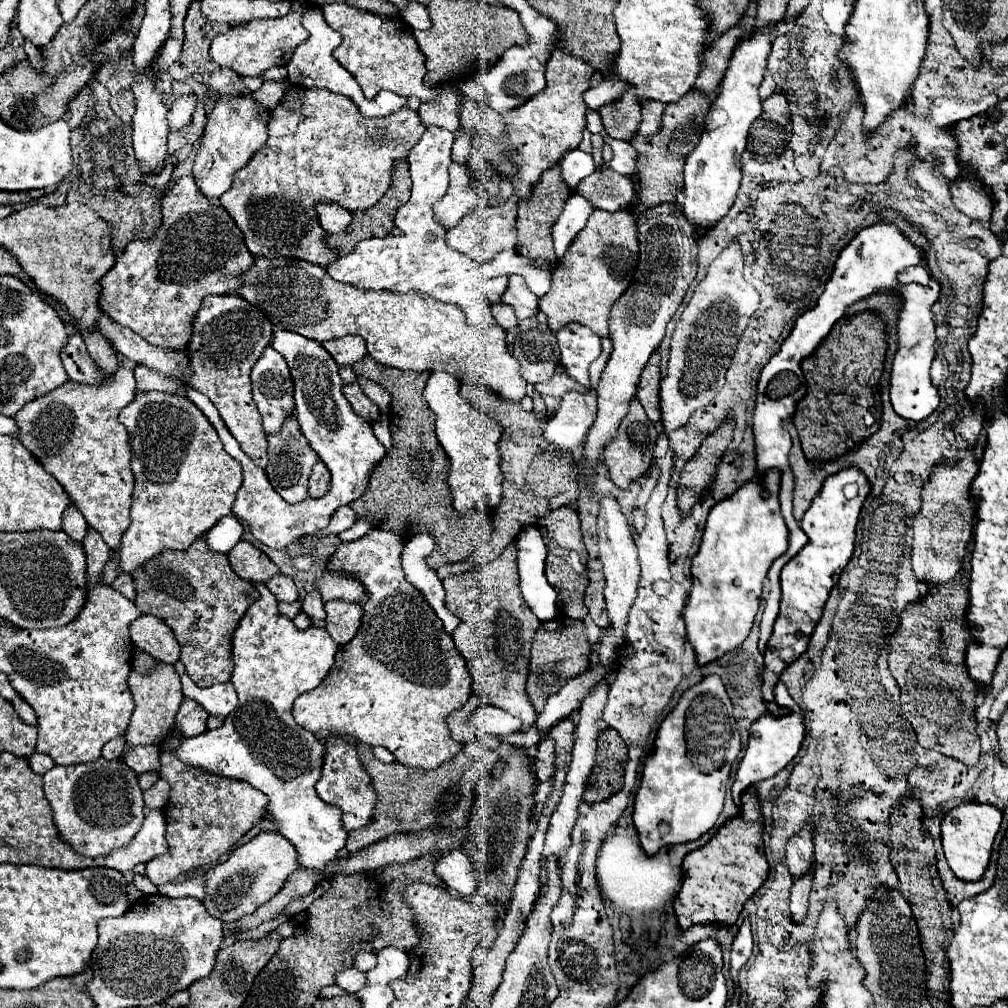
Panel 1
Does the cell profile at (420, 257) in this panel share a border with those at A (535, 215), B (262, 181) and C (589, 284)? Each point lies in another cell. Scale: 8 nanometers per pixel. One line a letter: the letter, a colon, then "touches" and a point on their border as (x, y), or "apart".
A: touches (531, 259)
B: touches (416, 142)
C: touches (550, 284)

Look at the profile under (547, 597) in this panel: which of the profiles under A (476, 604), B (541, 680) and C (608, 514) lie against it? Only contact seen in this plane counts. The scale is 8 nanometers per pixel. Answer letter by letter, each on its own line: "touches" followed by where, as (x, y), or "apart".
A: touches (519, 584)
B: touches (550, 620)
C: apart

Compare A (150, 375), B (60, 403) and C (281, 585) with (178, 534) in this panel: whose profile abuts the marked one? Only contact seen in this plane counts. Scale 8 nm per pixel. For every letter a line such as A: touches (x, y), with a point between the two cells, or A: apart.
A: touches (158, 390)
B: touches (130, 467)
C: apart

